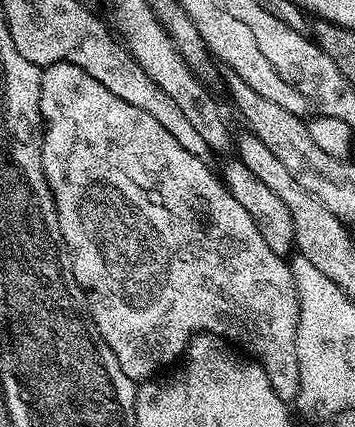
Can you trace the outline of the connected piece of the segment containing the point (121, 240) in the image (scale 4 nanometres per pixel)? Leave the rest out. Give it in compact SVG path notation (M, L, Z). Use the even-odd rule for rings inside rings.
M66 61L42 68L39 107L43 122L41 162L57 208L59 231L65 240L75 279L85 292L89 317L95 323L107 347L111 347L111 351L119 359L119 367L123 367L123 371L134 383L150 380L162 371L168 370L184 354L189 340L196 333L214 333L216 337L224 337L226 341L240 347L254 361L259 362L263 371L267 371L267 379L271 387L275 387L275 395L279 395L286 403L292 402L299 391L299 359L297 358L299 299L293 270L286 258L275 255L275 251L267 247L263 235L259 235L259 227L255 227L255 219L251 219L251 215L243 211L239 199L231 195L231 191L225 186L220 176L210 166L199 163L199 159L195 159L191 151L186 151L154 117L147 115L147 111L139 111L139 107L131 107L131 103L123 103L123 99L119 99L119 95L111 95L111 91L107 91L103 83L91 79L91 75L87 75L82 69Z

